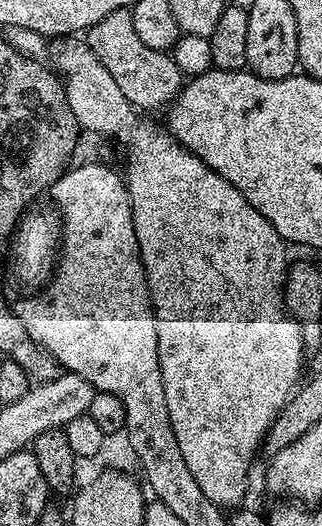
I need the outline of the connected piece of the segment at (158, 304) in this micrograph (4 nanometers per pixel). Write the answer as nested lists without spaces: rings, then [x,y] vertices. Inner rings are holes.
[[[56,38],[51,41],[51,44],[51,67],[64,82],[66,102],[70,102],[70,110],[74,110],[74,118],[80,123],[81,129],[85,133],[97,132],[100,136],[113,136],[124,147],[125,164],[124,168],[122,167],[122,175],[124,183],[128,185],[134,234],[138,238],[140,257],[144,263],[144,276],[148,280],[152,311],[156,313],[162,386],[166,390],[166,410],[170,410],[170,426],[174,430],[174,438],[178,438],[182,458],[186,458],[186,467],[190,470],[190,474],[194,474],[194,482],[198,482],[202,494],[206,494],[206,498],[210,498],[210,502],[214,502],[219,508],[235,509],[245,503],[244,491],[248,488],[251,460],[255,458],[256,451],[258,453],[261,451],[268,428],[286,406],[286,402],[292,397],[292,393],[296,391],[302,380],[300,371],[304,368],[304,351],[306,351],[304,329],[301,321],[289,315],[284,306],[284,278],[288,275],[290,255],[288,256],[287,250],[289,249],[278,234],[278,230],[274,230],[274,226],[270,226],[270,222],[266,222],[266,218],[262,218],[262,214],[258,214],[258,210],[254,210],[254,206],[250,206],[250,202],[242,198],[242,194],[235,186],[226,182],[226,178],[222,178],[214,170],[210,170],[210,166],[206,166],[202,158],[183,148],[171,132],[167,130],[159,132],[154,121],[147,120],[144,117],[147,115],[138,114],[137,109],[133,108],[132,103],[126,98],[126,94],[118,90],[118,82],[114,82],[110,70],[106,70],[106,66],[98,62],[98,54],[90,50],[87,42],[80,38]]]

